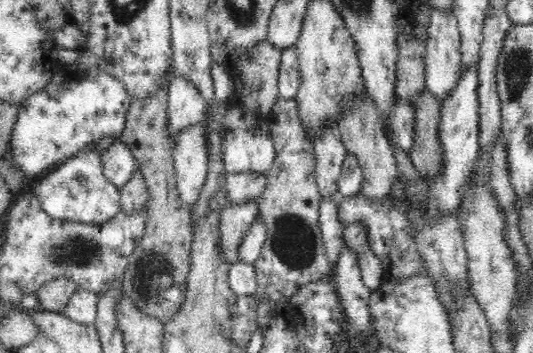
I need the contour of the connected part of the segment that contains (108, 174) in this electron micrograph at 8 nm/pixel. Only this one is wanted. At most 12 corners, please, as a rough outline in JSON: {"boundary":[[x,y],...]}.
{"boundary":[[120,139],[101,156],[104,176],[120,189],[138,170]]}

